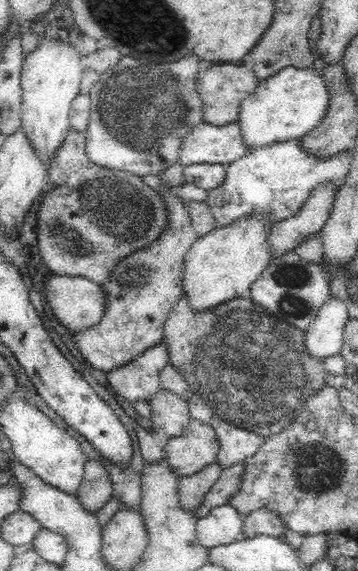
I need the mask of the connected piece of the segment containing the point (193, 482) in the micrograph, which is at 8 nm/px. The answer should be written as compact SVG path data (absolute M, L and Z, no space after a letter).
M217 461L205 465L200 472L190 476L182 476L180 478L180 495L179 500L184 509L188 511L196 511L206 493L210 491L212 485L215 485L220 479L220 475L224 473L224 467L220 467Z

